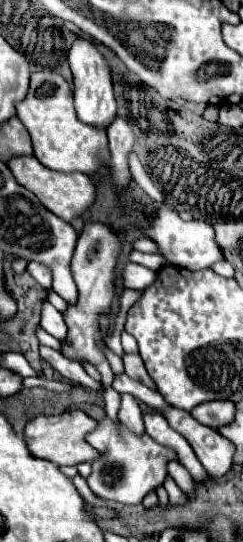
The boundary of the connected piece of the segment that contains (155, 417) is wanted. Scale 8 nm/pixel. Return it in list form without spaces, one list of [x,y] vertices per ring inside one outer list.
[[[149,412],[149,414],[143,414],[143,422],[145,422],[145,432],[155,440],[155,442],[161,442],[163,446],[173,446],[173,450],[177,450],[179,458],[181,458],[181,464],[187,468],[191,476],[196,482],[207,482],[207,472],[205,468],[201,466],[197,456],[193,454],[193,448],[189,446],[189,442],[177,434],[169,422],[165,420],[163,414],[159,412]]]

